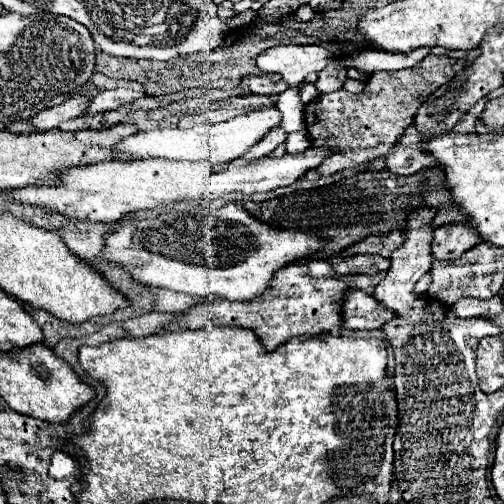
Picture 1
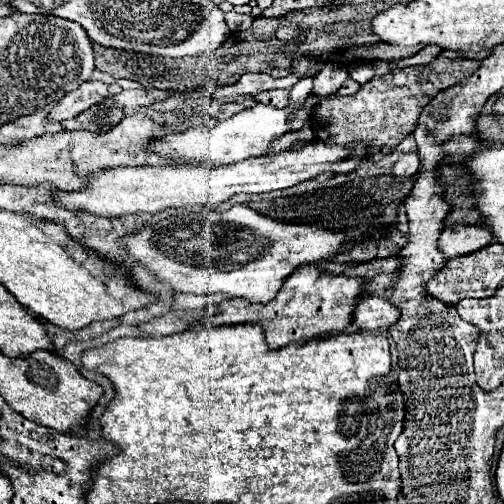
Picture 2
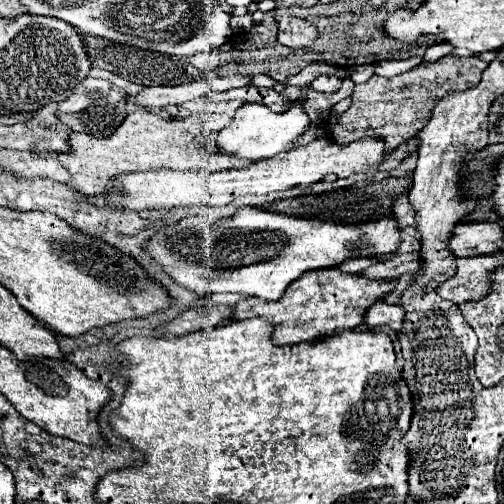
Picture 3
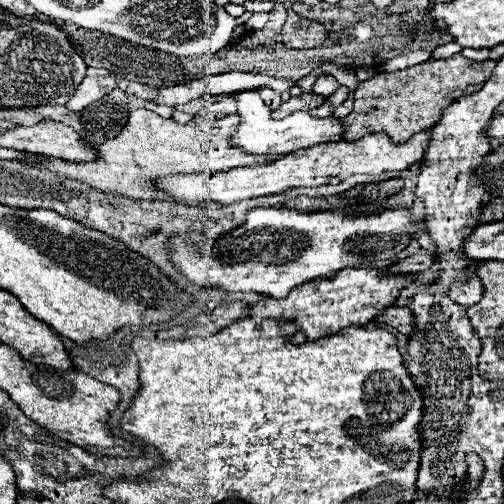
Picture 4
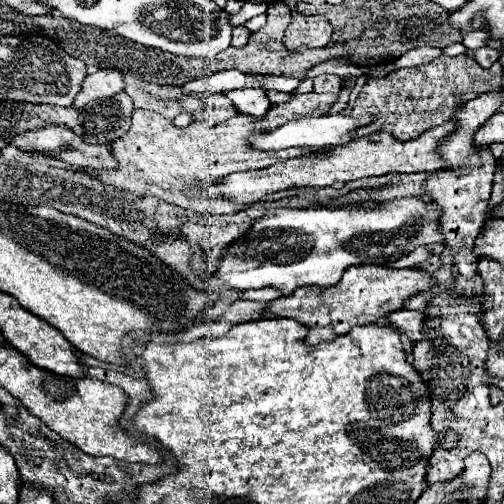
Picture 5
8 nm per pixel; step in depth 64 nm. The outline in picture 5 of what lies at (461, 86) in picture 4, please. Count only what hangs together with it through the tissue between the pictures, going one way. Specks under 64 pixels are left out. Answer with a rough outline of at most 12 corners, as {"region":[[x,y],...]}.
{"region":[[438,56],[368,78],[354,138],[388,130],[412,140],[448,122],[502,66]]}

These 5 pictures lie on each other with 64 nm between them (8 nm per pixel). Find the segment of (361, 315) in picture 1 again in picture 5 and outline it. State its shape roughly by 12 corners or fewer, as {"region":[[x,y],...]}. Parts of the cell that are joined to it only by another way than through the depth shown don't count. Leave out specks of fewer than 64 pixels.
{"region":[[402,308],[386,316],[412,342],[422,338],[424,314]]}

